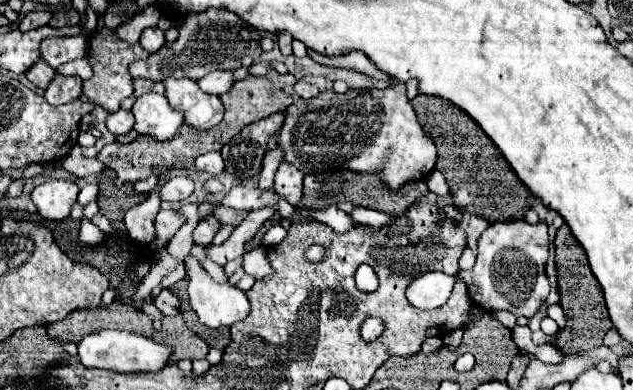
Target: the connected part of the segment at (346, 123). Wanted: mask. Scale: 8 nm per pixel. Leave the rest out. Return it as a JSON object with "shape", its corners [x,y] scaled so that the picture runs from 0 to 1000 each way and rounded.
{"shape":[[[624,213],[611,228],[551,228],[536,244],[529,233],[507,238],[485,259],[469,254],[450,285],[450,315],[438,341],[434,382],[447,382],[447,413],[469,428],[476,444],[507,444],[520,433],[555,433],[564,444],[596,444],[611,479],[633,479],[643,464],[668,459],[684,438],[690,413],[687,367],[665,331],[656,279],[643,254],[640,213]]]}

